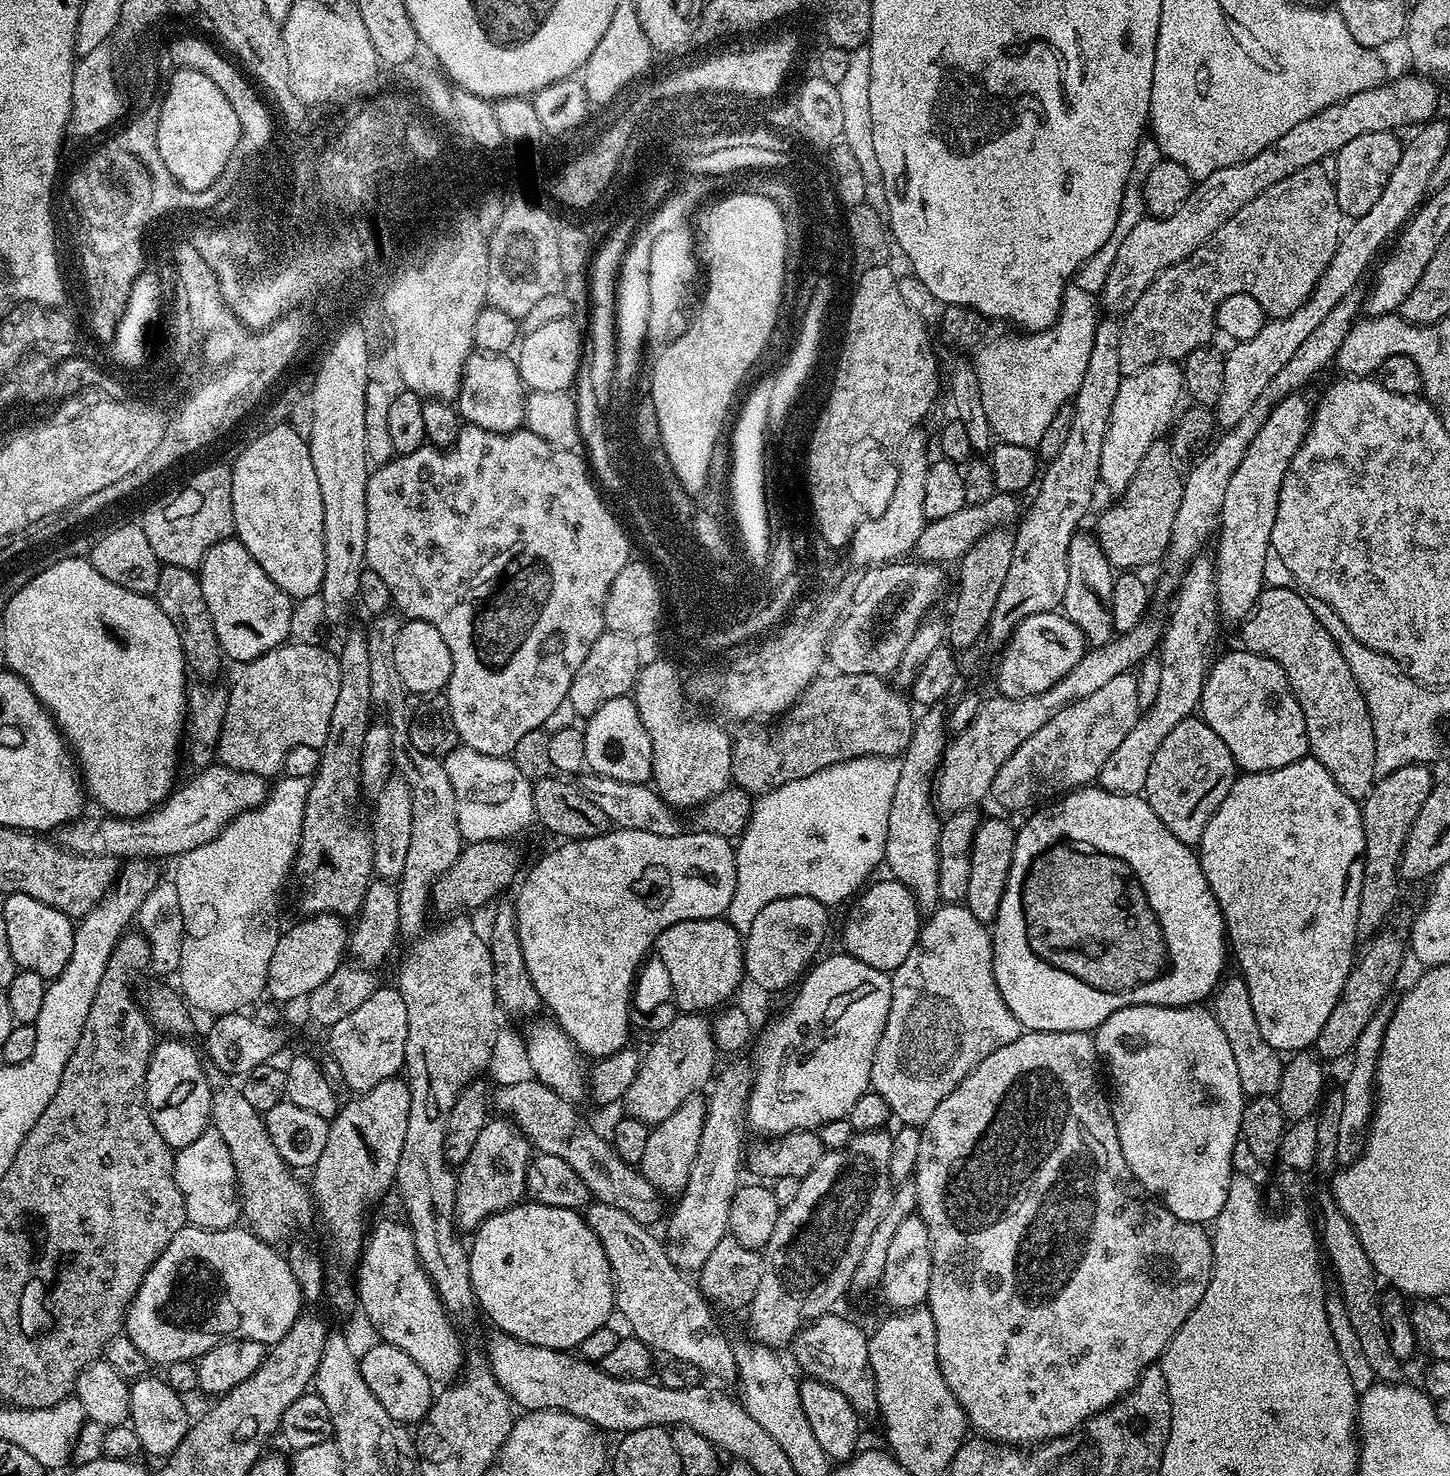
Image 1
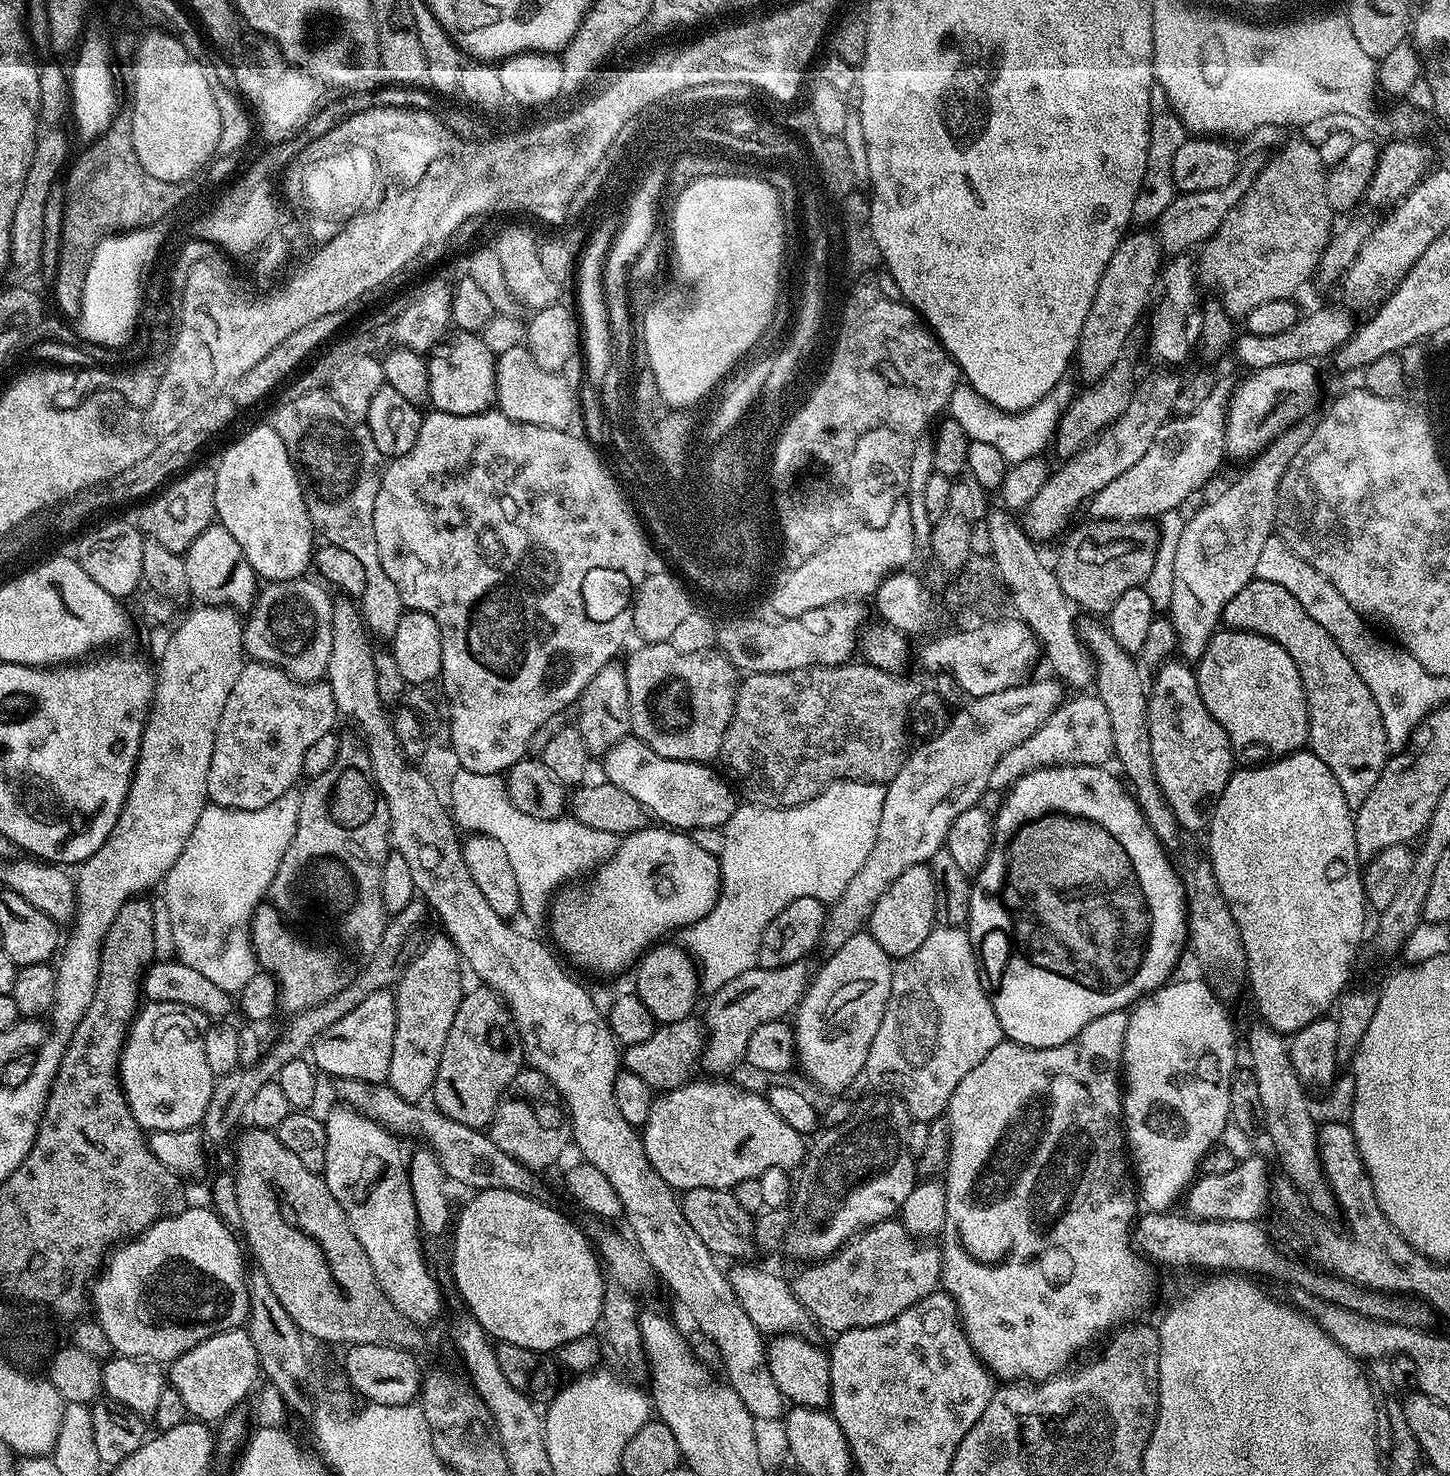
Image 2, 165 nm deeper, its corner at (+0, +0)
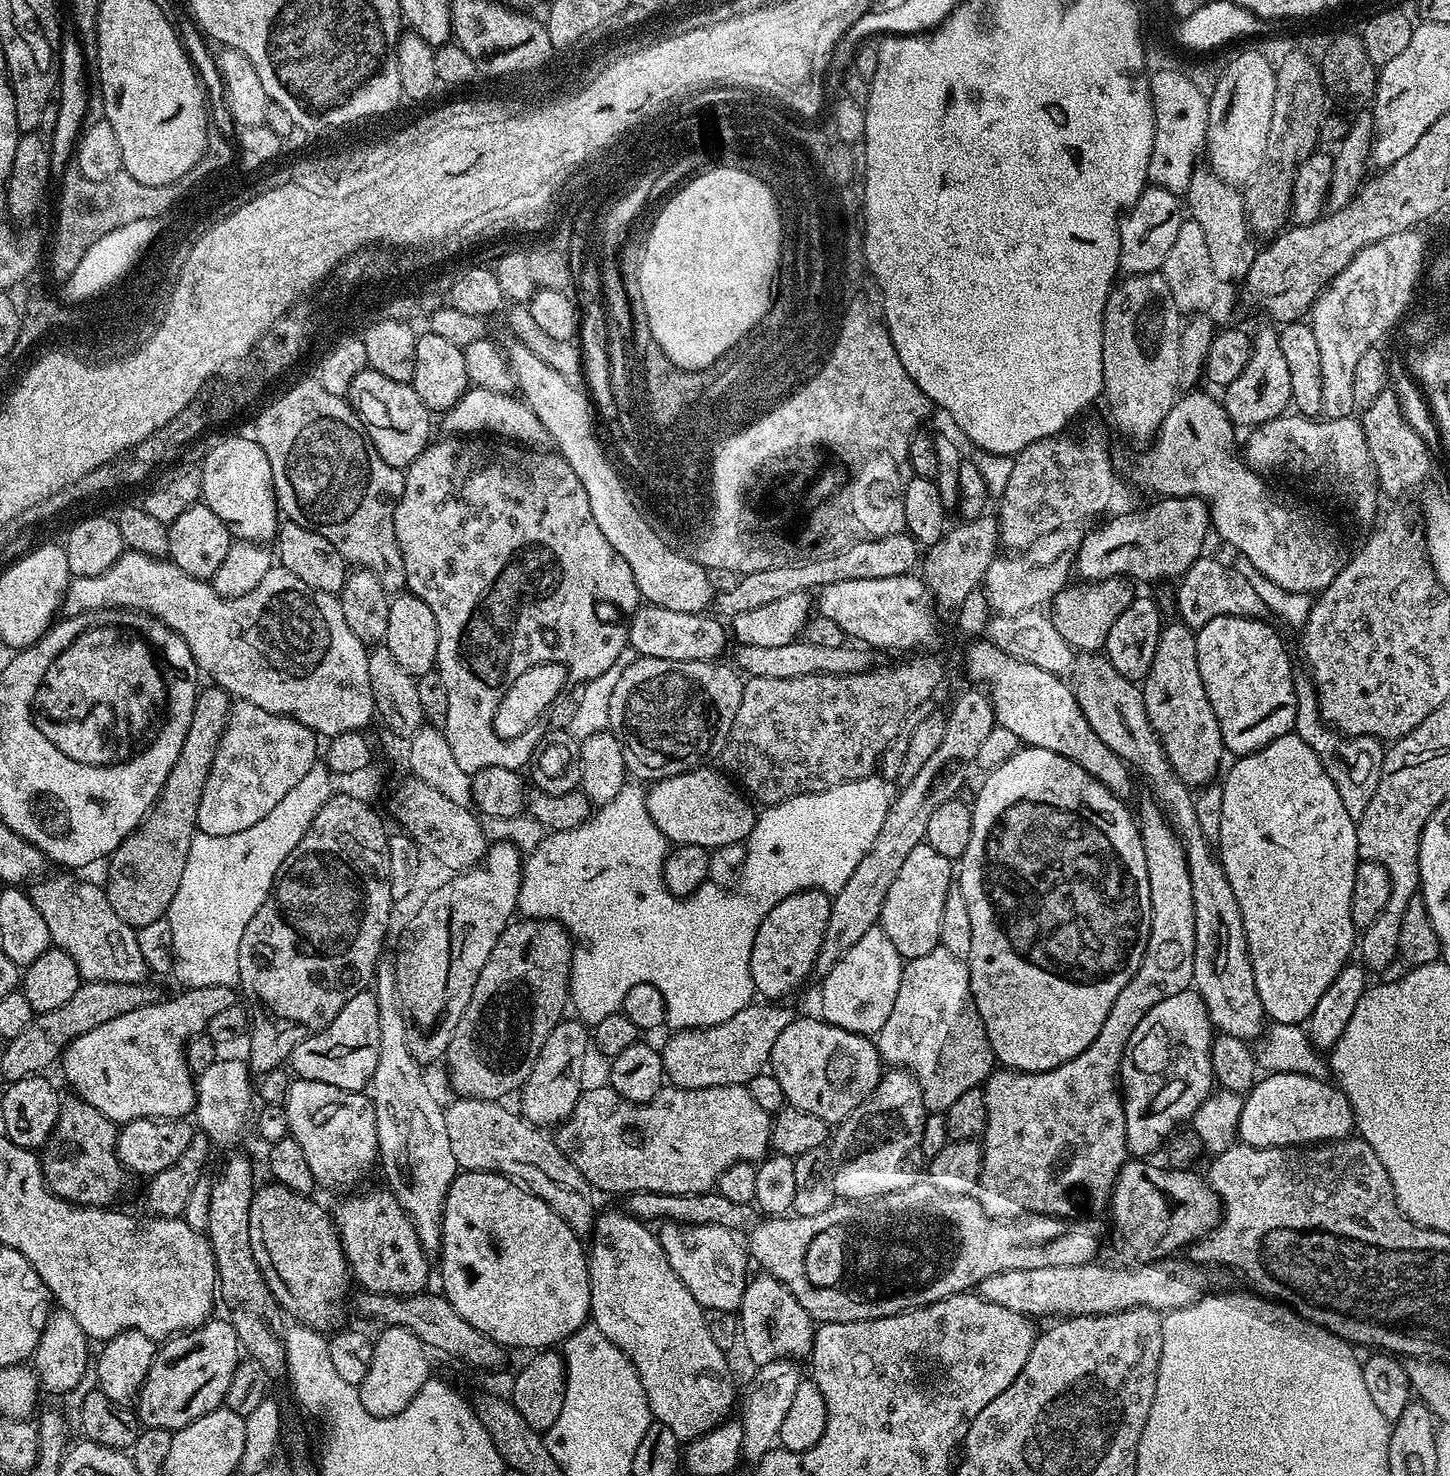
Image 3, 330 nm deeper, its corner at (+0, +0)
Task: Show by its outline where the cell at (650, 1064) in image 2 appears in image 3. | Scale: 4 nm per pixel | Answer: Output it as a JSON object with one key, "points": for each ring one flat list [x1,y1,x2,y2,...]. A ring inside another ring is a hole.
{"points":[[753,1002,724,1023,671,1033,672,1036,660,1050,667,1081,673,1087,684,1089,746,1086,757,1074,765,1071,771,1061,774,1042,796,1018,795,1012,782,1005,778,1002]]}

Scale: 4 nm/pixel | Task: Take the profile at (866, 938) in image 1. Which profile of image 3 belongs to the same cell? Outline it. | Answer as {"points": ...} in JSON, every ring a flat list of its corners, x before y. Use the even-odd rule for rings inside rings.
{"points":[[923,842,914,846,907,855,902,870,890,885,882,902,882,910,878,926,894,942,894,950,904,957,905,961,922,958,922,954,930,954,940,944,942,930,942,910,946,906,946,894,950,882,954,879,953,861,942,858,938,850,934,850]]}

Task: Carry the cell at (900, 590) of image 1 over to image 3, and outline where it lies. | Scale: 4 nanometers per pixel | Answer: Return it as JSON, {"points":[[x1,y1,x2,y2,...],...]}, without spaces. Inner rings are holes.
{"points":[[645,603,636,609,631,620,628,621,628,643,631,651,637,657,649,656,650,658,666,658,667,660,716,660,724,652,728,640,730,644,730,632,724,628,709,614,698,612,679,612,678,610,666,610,657,604]]}

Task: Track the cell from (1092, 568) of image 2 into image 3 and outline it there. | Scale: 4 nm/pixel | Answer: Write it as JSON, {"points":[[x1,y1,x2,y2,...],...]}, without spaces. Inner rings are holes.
{"points":[[1115,578,1095,582,1077,582,1065,586,1050,603,1050,615,1058,634,1073,650,1080,652,1100,652,1104,640,1110,634,1110,626,1118,622,1118,614,1130,606,1134,599,1133,585,1127,579]]}

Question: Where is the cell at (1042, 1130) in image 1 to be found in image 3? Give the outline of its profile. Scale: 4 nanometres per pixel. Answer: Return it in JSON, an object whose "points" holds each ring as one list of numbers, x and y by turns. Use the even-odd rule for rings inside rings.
{"points":[[1147,799,1140,804,1138,827,1142,838,1142,850,1146,854,1146,874,1150,878,1150,934,1148,935,1148,945,1144,951,1144,957,1134,974,1134,978,1130,978,1130,982,1126,982,1126,986,1122,986,1122,991,1118,994,1118,998,1114,998,1114,1006,1110,1006,1110,1014,1106,1014,1106,1022,1102,1022,1102,1030,1098,1030,1098,1038,1094,1038,1094,1042,1090,1042,1090,1046,1086,1046,1086,1050,1082,1050,1082,1054,1062,1062,1062,1066,1051,1068,1045,1072,996,1070,982,1085,986,1118,985,1128,982,1133,983,1163,978,1183,978,1199,982,1210,990,1217,1019,1218,1025,1214,1035,1214,1037,1216,1065,1218,1064,1216,1070,1215,1083,1202,1084,1196,1089,1196,1092,1200,1107,1201,1112,1195,1112,1188,1115,1186,1116,1176,1119,1174,1121,1166,1129,1159,1130,1153,1126,1142,1126,1122,1124,1121,1124,1101,1121,1089,1118,1087,1120,1059,1124,1057,1124,1051,1130,1042,1130,1034,1138,1026,1138,1022,1142,1022,1144,1015,1154,1006,1158,1006,1158,1002,1162,1002,1179,992,1189,991,1193,987,1192,975,1194,974,1194,894,1190,890,1190,870,1186,862,1186,854,1184,853,1182,842,1177,836,1175,828,1172,827,1163,807,1155,799]]}

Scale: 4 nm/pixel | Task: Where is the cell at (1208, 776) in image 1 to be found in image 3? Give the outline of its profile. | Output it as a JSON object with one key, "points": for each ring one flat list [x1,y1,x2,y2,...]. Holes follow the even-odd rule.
{"points":[[1183,622,1175,623,1165,623,1160,629,1158,650,1154,650,1154,662,1142,681,1144,705,1146,714,1166,750,1166,758,1170,758,1170,766,1178,774,1178,778,1189,786,1203,786,1217,779,1216,771,1219,770,1224,756,1226,757,1226,749,1218,718,1210,706,1210,698,1206,698,1206,686,1202,686,1202,674,1198,674,1196,632]]}

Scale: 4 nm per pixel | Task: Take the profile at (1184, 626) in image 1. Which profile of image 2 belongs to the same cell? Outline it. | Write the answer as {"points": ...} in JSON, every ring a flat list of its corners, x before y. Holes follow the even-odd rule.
{"points":[[1314,414,1303,416,1282,434,1268,443,1259,455,1253,457,1249,466,1220,496,1198,509,1194,516,1185,521,1180,541,1176,546,1174,561,1174,586,1168,616,1177,632,1179,655,1188,662,1198,662,1210,642,1213,632,1221,627,1227,602,1234,598,1243,586,1255,577,1259,559,1266,538,1273,535,1276,522,1277,490,1285,476,1286,468,1294,460,1303,445,1310,440,1319,424]]}

